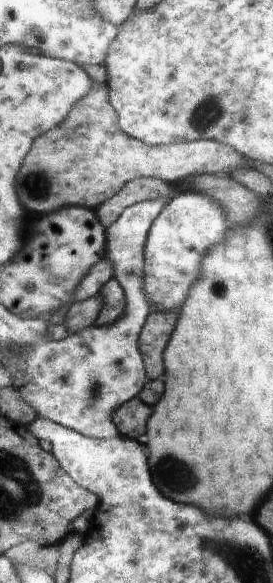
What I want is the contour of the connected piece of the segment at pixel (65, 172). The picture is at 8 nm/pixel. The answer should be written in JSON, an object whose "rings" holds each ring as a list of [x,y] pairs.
{"rings":[[[93,81],[93,90],[89,96],[76,104],[74,113],[70,113],[70,121],[60,129],[54,129],[42,135],[30,157],[24,161],[24,167],[17,179],[18,193],[22,203],[28,210],[43,215],[57,212],[66,206],[82,206],[97,210],[111,197],[117,196],[131,181],[141,177],[160,178],[173,185],[181,183],[196,174],[226,174],[236,166],[248,166],[242,163],[242,156],[233,147],[215,142],[198,140],[182,141],[176,144],[153,146],[138,138],[132,137],[121,126],[121,117],[111,101],[110,88],[107,83]]]}

